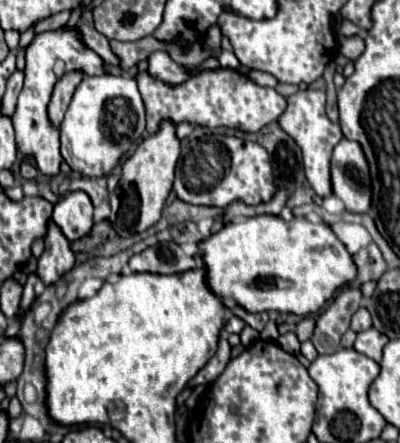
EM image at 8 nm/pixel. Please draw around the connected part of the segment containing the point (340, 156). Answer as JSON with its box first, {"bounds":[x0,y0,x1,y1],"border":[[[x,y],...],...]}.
{"bounds":[332,138,370,214],"border":[[[342,138],[332,152],[332,190],[346,204],[348,212],[364,214],[370,210],[370,164],[362,146],[354,140]]]}

